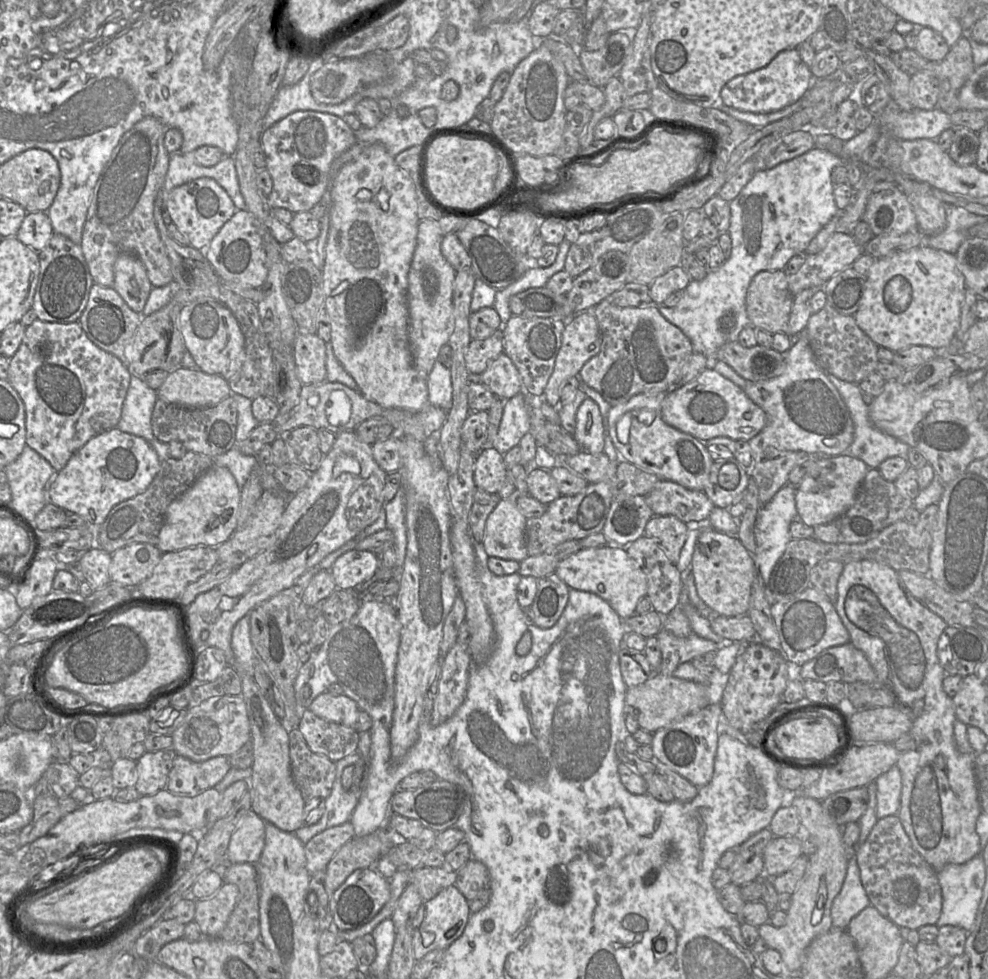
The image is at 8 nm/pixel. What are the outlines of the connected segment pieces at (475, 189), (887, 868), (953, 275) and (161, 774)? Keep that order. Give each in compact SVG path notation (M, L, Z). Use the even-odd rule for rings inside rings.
M439 136L427 146L423 156L423 179L430 196L440 205L465 209L476 207L494 196L498 155L487 142L458 136Z
M897 816L878 819L867 840L858 845L856 862L860 870L861 883L869 901L881 915L899 927L919 929L925 925L935 925L942 911L942 891L937 872L913 848Z
M916 247L877 259L866 278L863 298L854 318L860 329L879 347L893 352L911 346L928 346L940 350L951 342L960 327L965 291L965 277L955 254L931 247Z
M171 748L146 752L136 761L138 779L134 787L141 796L154 795L166 788L168 774L176 756Z

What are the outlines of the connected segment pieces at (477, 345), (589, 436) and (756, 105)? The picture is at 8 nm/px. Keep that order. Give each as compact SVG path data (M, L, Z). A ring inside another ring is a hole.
M501 329L485 339L472 339L464 354L466 368L472 378L479 376L499 355L503 353Z
M588 396L576 413L574 438L581 450L591 454L603 453L606 428L599 406Z
M789 48L779 52L767 66L728 81L721 90L721 99L724 105L741 111L772 113L801 99L814 79L799 52L795 48Z

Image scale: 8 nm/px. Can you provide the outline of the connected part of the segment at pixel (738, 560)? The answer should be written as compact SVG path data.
M712 527L703 529L694 547L690 569L698 596L715 615L735 617L747 614L757 568L754 556L736 535L718 532Z

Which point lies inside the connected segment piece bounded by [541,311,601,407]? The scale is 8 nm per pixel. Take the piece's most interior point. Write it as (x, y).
(581, 340)

